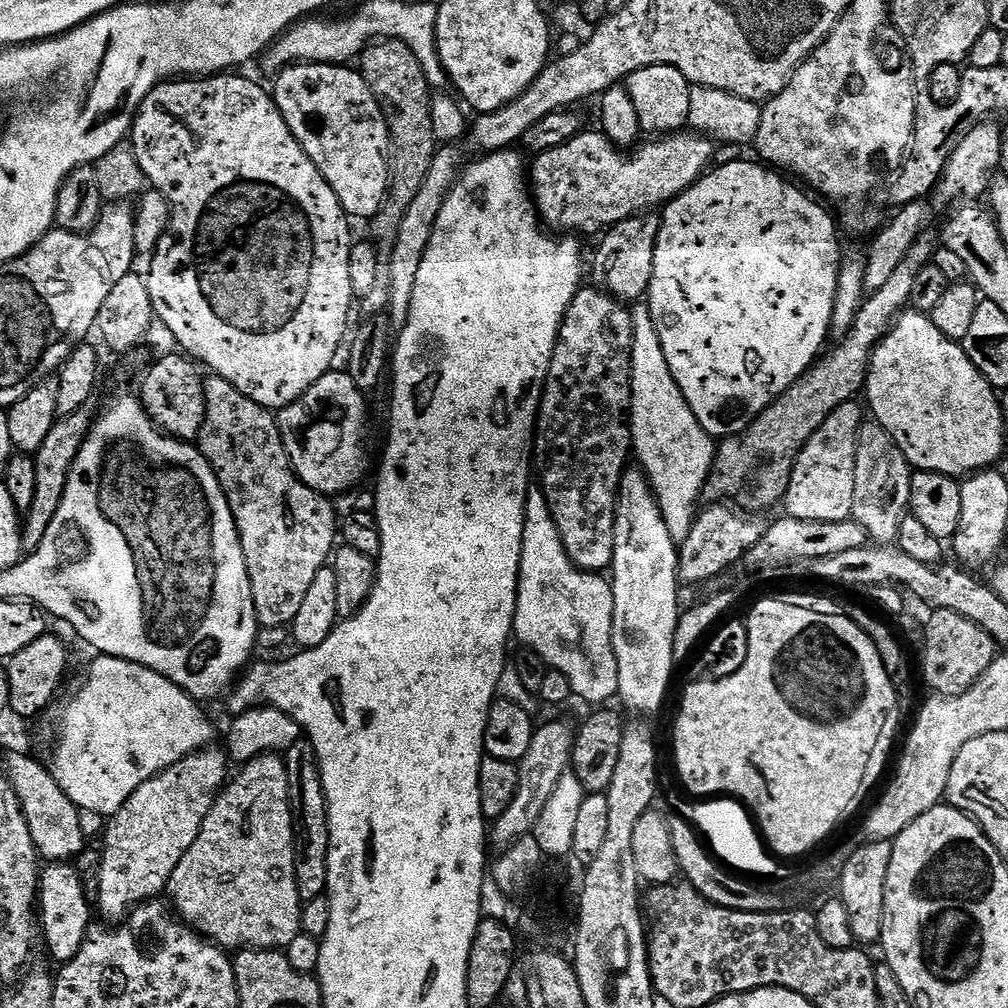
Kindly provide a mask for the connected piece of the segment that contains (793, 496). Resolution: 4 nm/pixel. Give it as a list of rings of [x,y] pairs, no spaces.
[[[847,400],[834,414],[818,426],[818,430],[804,444],[804,449],[792,466],[792,478],[782,501],[782,508],[787,515],[802,518],[806,522],[842,522],[852,519],[854,506],[854,462],[858,454],[858,434],[861,424],[865,423],[866,412],[859,408],[856,400]]]

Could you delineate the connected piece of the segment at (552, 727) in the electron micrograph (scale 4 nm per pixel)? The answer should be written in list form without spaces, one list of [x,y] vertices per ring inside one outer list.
[[[552,720],[549,724],[540,724],[534,738],[530,738],[530,747],[518,761],[518,792],[514,794],[514,802],[506,809],[502,818],[494,821],[490,828],[490,844],[497,850],[505,850],[524,836],[532,835],[532,828],[538,822],[538,814],[550,802],[550,794],[554,794],[554,786],[558,786],[558,778],[569,771],[572,763],[572,747],[576,741],[576,728],[564,720]]]

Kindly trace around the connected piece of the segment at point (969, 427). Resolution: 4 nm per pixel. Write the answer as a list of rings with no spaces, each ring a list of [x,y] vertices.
[[[905,310],[897,316],[891,330],[884,335],[883,342],[877,344],[875,350],[872,351],[872,360],[868,363],[867,396],[869,404],[867,404],[867,407],[870,409],[871,419],[875,423],[881,424],[890,434],[890,438],[894,438],[894,442],[902,450],[902,454],[907,458],[913,469],[921,472],[941,472],[947,476],[964,478],[973,472],[991,469],[995,465],[992,463],[1004,452],[1006,421],[1002,418],[997,389],[993,388],[988,379],[978,371],[974,362],[970,362],[970,358],[964,352],[963,343],[946,338],[946,334],[942,334],[942,330],[938,330],[938,326],[934,326],[931,315],[915,310]]]

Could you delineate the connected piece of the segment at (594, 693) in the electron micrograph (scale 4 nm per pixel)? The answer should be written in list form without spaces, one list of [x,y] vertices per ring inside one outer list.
[[[539,486],[529,487],[526,498],[526,514],[524,515],[524,525],[522,526],[522,562],[520,563],[520,573],[518,574],[518,598],[516,599],[516,609],[514,610],[514,626],[512,627],[515,639],[521,640],[523,647],[527,651],[538,654],[544,659],[549,669],[558,674],[566,674],[566,679],[570,681],[572,695],[578,701],[585,700],[588,706],[604,706],[615,701],[618,696],[618,658],[614,658],[612,653],[612,619],[614,618],[614,594],[612,585],[603,575],[595,572],[584,572],[570,562],[566,554],[566,546],[562,542],[562,534],[558,534],[558,526],[554,526],[554,514],[550,514],[550,506],[544,497],[544,490]]]

